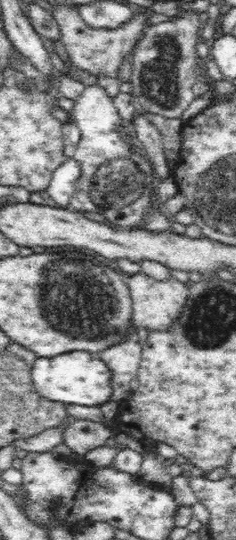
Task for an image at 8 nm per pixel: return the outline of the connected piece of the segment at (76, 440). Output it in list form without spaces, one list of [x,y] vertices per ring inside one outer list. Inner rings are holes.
[[[76,420],[64,428],[63,443],[72,452],[85,455],[93,448],[106,445],[108,438],[114,438],[110,429],[100,423],[90,420]]]

